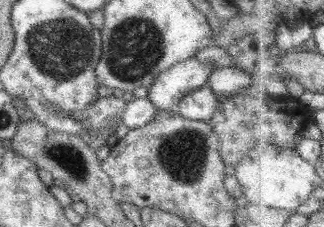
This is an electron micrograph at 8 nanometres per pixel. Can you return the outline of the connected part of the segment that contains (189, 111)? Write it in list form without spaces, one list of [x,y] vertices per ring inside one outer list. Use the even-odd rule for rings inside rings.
[[[204,84],[189,92],[176,106],[176,112],[190,120],[208,121],[217,109],[218,101],[212,89]]]

